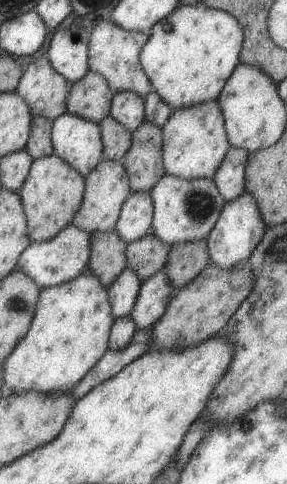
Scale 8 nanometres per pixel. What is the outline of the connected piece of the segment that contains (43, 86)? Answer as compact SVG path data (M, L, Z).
M43 53L24 67L16 91L29 105L33 116L41 115L53 121L65 114L68 111L66 100L72 83L51 66L48 54Z

